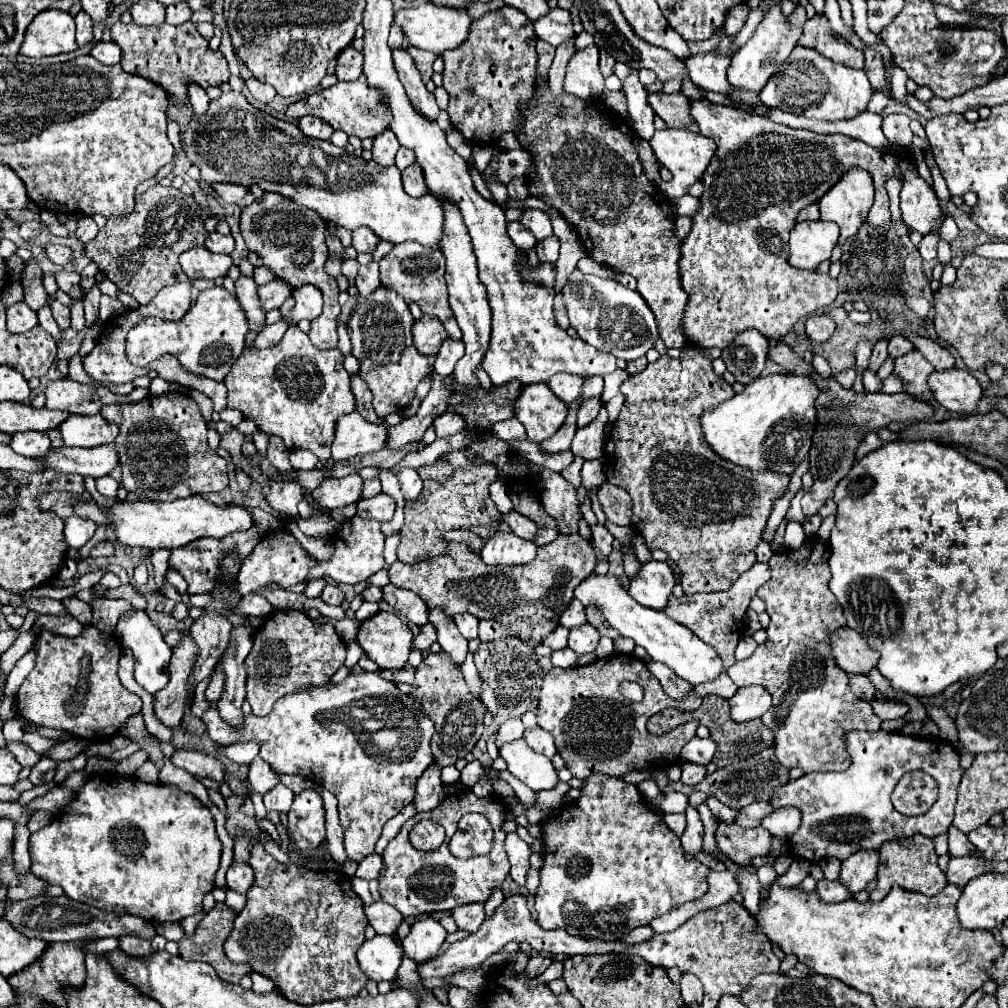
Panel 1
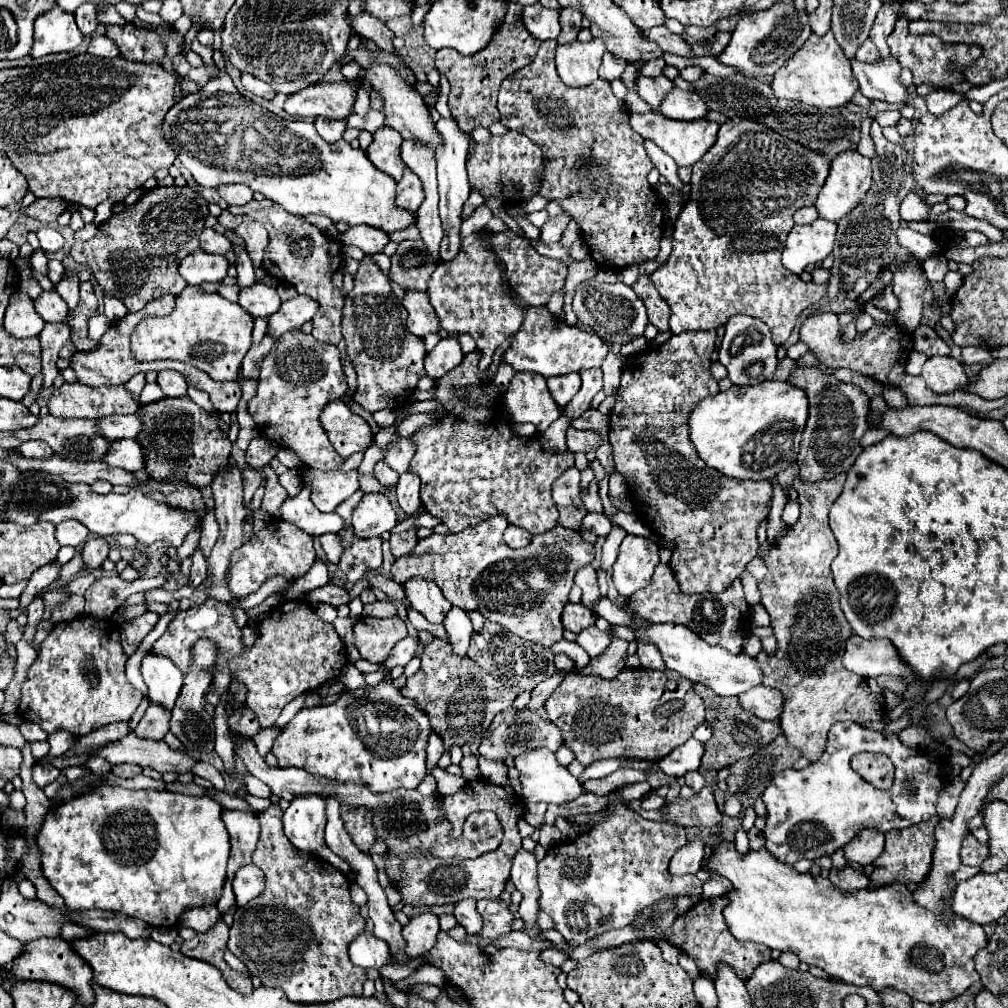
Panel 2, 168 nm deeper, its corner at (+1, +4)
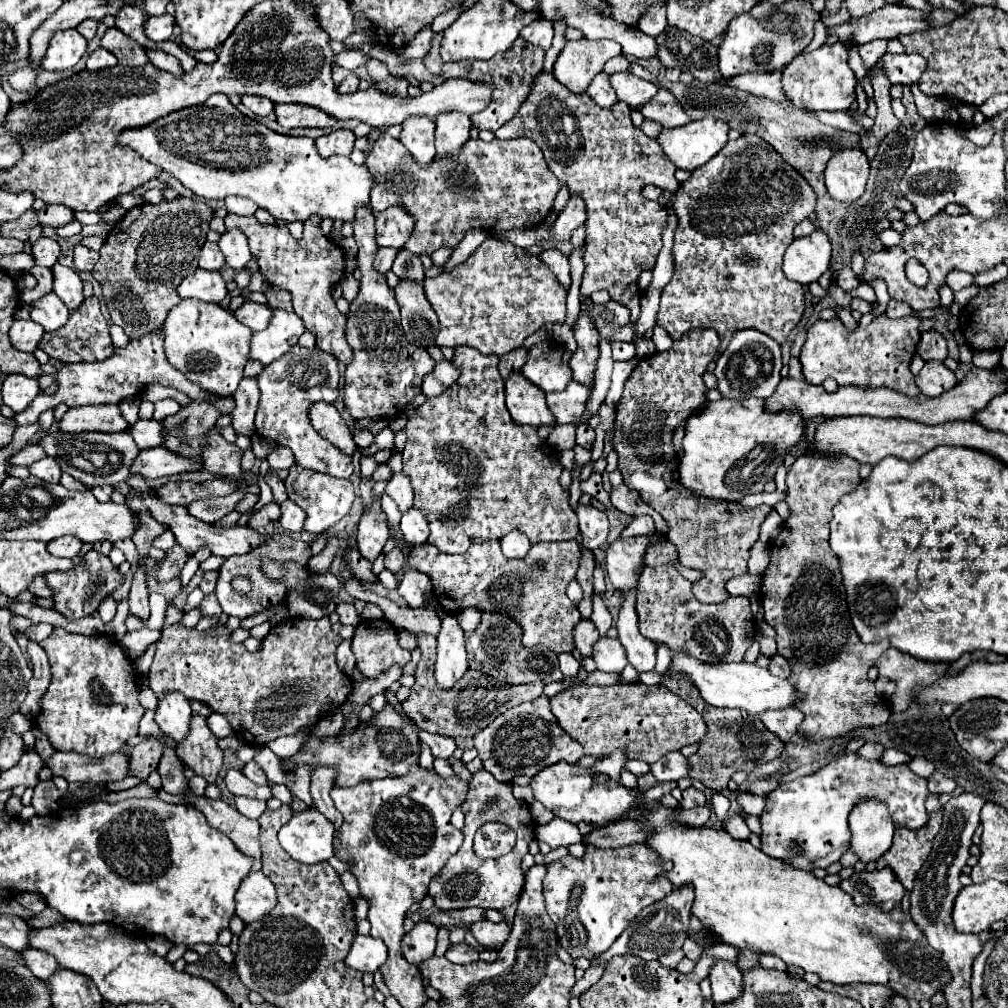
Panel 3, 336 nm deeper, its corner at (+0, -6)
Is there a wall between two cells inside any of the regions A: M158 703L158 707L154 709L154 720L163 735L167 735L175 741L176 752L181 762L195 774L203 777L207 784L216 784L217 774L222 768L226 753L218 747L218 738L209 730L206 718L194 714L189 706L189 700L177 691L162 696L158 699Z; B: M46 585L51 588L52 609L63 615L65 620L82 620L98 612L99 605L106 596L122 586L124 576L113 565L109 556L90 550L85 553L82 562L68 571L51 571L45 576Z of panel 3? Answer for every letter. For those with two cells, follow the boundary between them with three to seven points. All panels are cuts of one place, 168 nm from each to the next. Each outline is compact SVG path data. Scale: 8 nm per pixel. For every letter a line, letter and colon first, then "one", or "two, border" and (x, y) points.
A: two, border (193, 713), (190, 719), (188, 734), (178, 746)
B: one

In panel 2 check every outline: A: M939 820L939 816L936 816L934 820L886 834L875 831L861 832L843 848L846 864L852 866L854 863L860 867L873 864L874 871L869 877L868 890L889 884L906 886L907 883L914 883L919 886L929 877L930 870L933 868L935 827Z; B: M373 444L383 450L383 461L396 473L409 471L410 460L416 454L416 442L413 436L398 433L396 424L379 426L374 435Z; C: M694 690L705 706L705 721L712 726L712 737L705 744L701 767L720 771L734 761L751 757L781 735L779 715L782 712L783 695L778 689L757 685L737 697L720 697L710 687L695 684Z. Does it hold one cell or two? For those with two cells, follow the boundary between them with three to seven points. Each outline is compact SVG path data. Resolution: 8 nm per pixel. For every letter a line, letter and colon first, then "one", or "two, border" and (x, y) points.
A: two, border (885, 834), (883, 850), (873, 863)
B: one
C: two, border (738, 696), (738, 703), (747, 711), (755, 716), (767, 720), (775, 719), (777, 721)

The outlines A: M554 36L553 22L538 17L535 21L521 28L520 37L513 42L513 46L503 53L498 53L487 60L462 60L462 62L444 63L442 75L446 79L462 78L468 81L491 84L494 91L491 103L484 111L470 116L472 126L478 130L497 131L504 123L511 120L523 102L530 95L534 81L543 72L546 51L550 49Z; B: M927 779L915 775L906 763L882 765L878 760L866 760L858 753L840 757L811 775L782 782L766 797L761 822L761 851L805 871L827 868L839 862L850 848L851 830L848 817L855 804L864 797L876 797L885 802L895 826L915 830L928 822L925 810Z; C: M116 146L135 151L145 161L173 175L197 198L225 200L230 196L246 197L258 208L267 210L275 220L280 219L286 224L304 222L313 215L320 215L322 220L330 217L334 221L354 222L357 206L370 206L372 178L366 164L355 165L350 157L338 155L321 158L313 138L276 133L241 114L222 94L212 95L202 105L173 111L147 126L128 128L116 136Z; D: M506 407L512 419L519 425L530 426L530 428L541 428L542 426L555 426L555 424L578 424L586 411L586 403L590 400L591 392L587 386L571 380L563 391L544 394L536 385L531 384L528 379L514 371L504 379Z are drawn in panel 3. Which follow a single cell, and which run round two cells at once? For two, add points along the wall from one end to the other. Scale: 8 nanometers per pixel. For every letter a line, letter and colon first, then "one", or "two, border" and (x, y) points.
A: two, border (520, 37), (533, 45), (545, 51)
B: one
C: one
D: two, border (546, 394), (546, 407), (556, 423)

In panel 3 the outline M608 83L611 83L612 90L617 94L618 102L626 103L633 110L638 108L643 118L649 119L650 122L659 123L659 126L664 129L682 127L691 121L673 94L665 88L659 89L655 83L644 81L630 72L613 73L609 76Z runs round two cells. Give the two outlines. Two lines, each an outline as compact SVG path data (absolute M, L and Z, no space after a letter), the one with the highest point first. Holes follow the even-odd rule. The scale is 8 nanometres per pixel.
M630 72L613 73L609 76L608 83L611 83L612 90L617 94L618 102L626 103L633 110L638 108L639 104L653 99L659 92L655 83L644 81Z
M660 88L657 95L647 103L639 104L638 110L643 118L659 123L664 129L682 127L691 121L679 101L665 88Z

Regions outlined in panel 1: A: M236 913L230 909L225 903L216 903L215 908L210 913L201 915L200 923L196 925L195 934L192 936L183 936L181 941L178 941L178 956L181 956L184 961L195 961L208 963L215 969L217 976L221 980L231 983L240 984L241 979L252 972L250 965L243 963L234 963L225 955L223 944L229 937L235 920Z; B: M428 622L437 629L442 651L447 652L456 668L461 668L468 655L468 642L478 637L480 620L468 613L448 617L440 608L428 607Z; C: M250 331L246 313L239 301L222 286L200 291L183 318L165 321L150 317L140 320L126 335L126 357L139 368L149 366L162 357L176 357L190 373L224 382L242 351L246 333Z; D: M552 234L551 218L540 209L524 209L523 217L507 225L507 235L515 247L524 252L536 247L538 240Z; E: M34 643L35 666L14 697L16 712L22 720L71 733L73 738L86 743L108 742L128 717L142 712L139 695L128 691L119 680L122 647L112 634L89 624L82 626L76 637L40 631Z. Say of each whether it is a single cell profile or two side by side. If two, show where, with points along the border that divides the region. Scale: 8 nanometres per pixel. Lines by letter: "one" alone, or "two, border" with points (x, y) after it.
A: one
B: two, border (453, 617), (452, 621), (467, 642)
C: one
D: two, border (520, 220), (528, 230), (537, 240)
E: one

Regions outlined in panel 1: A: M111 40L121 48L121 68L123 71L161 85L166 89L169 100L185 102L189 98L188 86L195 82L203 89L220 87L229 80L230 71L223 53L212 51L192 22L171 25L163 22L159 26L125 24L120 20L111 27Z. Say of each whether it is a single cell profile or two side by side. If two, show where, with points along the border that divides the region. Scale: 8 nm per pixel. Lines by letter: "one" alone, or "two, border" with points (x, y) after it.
A: one

